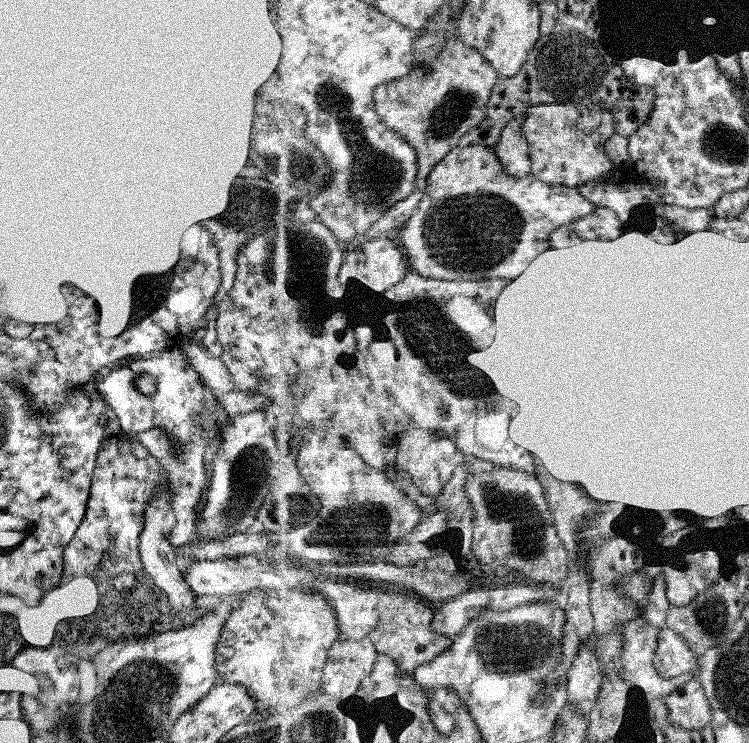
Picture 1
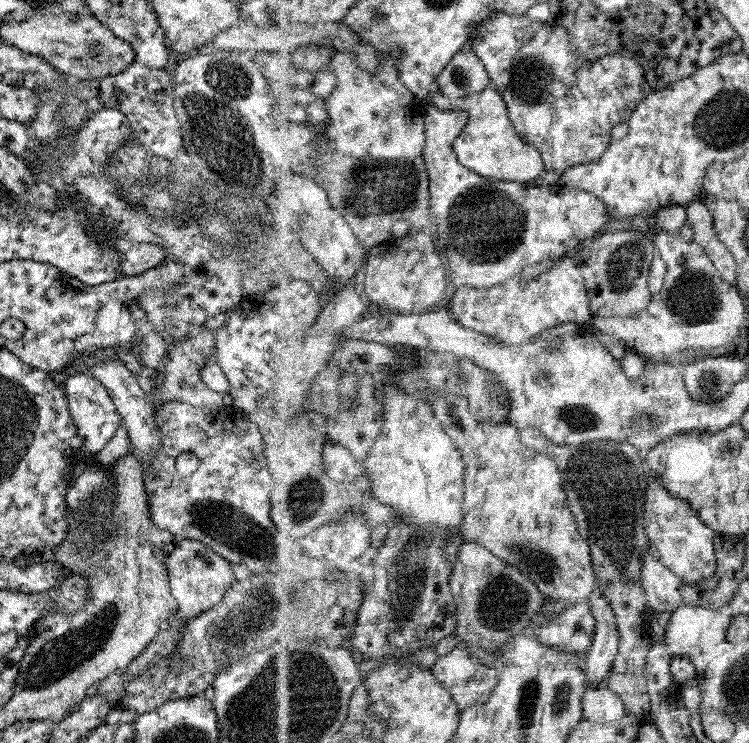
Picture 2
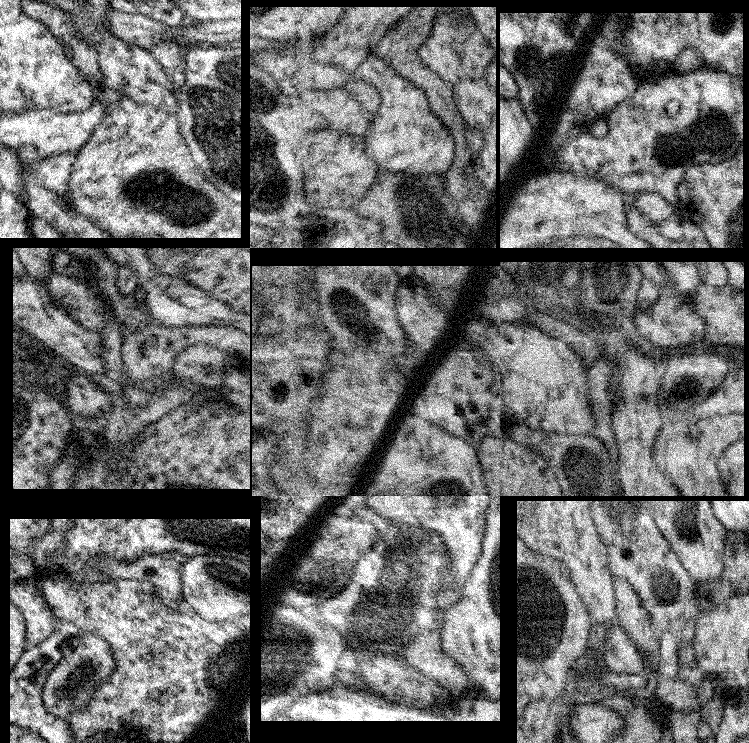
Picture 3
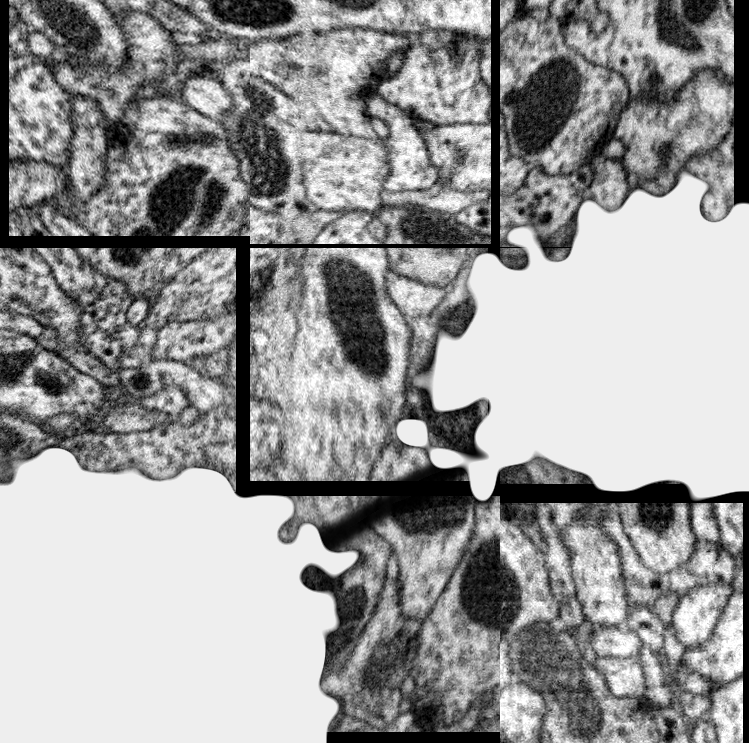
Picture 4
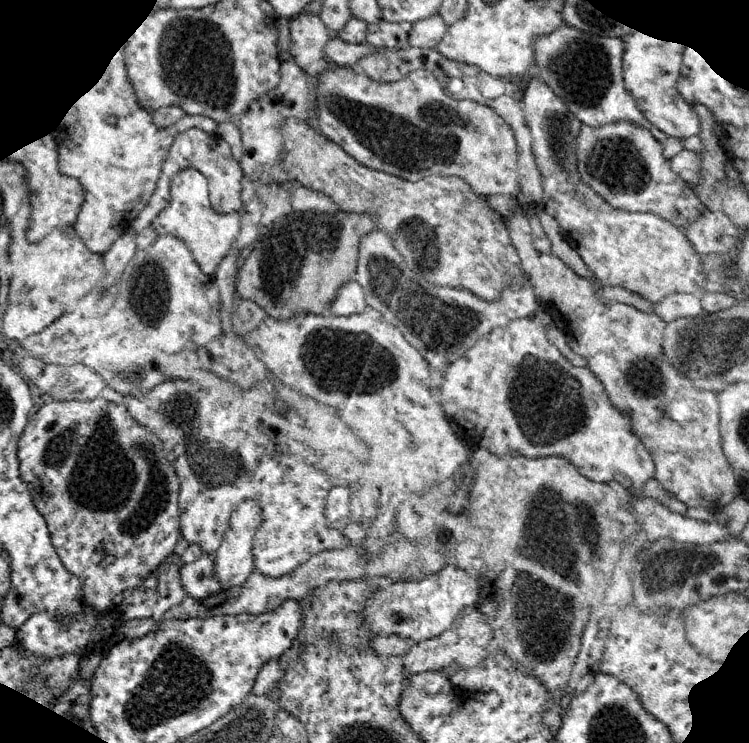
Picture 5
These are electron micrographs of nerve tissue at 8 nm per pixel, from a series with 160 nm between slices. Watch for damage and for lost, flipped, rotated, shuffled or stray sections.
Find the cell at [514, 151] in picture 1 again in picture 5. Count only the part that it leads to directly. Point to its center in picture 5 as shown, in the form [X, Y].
[204, 149]

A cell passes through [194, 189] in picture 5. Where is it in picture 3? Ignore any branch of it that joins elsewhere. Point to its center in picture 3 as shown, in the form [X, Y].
[404, 136]

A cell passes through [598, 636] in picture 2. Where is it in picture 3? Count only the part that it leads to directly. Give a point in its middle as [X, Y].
[633, 616]

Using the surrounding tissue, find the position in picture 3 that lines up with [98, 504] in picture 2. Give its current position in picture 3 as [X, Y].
[108, 527]

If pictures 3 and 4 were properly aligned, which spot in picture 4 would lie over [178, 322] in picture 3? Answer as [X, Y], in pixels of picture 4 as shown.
[181, 332]

